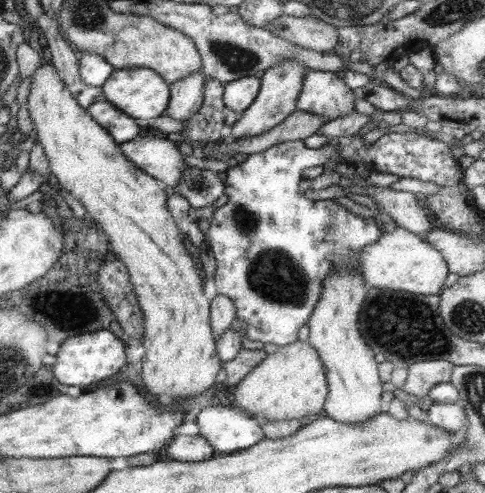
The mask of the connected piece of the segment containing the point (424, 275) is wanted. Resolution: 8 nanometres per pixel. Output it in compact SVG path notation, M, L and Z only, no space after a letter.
M396 227L359 254L361 270L367 287L402 290L414 294L439 295L450 267L437 247L411 231Z

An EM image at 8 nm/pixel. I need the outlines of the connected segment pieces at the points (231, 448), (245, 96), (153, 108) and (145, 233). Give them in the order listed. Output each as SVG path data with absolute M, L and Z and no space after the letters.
M210 405L196 416L196 423L219 455L251 449L266 438L262 422L237 407Z
M247 76L224 84L222 98L227 111L243 113L250 108L252 102L255 102L261 88L262 80L254 76Z
M146 66L131 69L114 69L101 87L103 98L132 118L156 118L164 115L171 103L171 86L157 71Z
M42 58L41 65L34 71L31 78L30 96L28 96L26 104L27 111L33 122L33 129L36 130L38 135L37 142L43 146L46 156L48 157L51 170L50 174L54 174L56 180L58 180L58 184L68 190L72 196L76 197L85 206L88 212L87 216L96 219L100 232L106 234L111 244L111 251L126 265L130 273L129 277L132 281L138 304L144 315L143 346L145 347L145 354L142 357L141 372L144 388L146 388L148 394L152 395L152 398L156 399L156 402L160 402L162 405L178 404L178 400L182 400L182 398L190 398L191 396L193 397L197 394L202 394L202 392L206 392L210 386L214 387L216 376L218 376L220 366L222 366L222 360L220 360L219 352L216 352L216 338L212 336L211 306L206 302L204 292L202 292L202 276L200 276L200 270L196 270L196 264L194 264L192 256L188 254L188 250L186 250L186 246L184 246L182 232L180 232L180 228L176 226L176 218L171 214L167 206L169 197L167 191L164 189L159 179L144 170L140 170L131 159L126 157L120 147L121 144L112 138L112 135L107 131L106 127L100 126L100 123L96 122L95 119L91 117L91 113L82 106L82 104L75 99L75 96L71 94L71 91L67 89L66 84L60 78L59 71L56 70L55 64L52 61L46 61Z

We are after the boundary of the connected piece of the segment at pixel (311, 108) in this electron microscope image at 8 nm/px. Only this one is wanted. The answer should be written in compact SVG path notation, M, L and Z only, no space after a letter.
M308 70L303 91L299 95L298 109L336 119L354 112L356 99L352 90L336 73Z

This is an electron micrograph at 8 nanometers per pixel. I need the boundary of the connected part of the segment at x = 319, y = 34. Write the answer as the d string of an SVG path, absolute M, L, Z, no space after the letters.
M283 15L260 28L273 35L282 34L284 40L316 52L333 52L340 44L336 27L314 16L295 18Z

